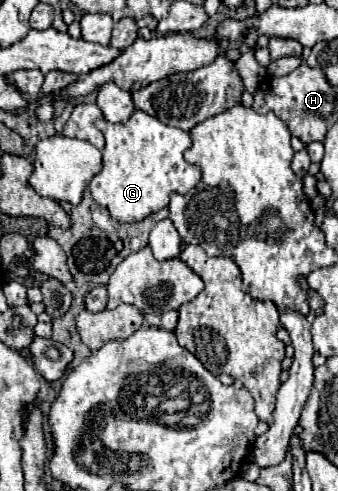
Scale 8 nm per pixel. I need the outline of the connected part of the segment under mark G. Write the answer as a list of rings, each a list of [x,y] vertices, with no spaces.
[[[136,110],[126,122],[120,124],[112,124],[108,120],[98,120],[96,122],[98,130],[104,134],[106,138],[106,146],[102,150],[102,170],[90,180],[90,192],[94,196],[94,200],[108,208],[108,212],[118,220],[118,222],[138,222],[146,216],[150,216],[152,212],[158,212],[162,208],[168,206],[168,196],[172,192],[178,194],[186,194],[190,188],[194,188],[200,180],[200,168],[196,168],[196,164],[186,162],[184,158],[184,150],[192,146],[190,136],[174,126],[168,126],[164,122],[160,122],[158,118]]]

